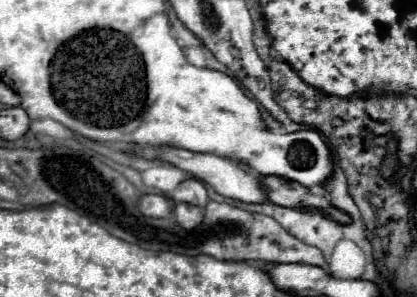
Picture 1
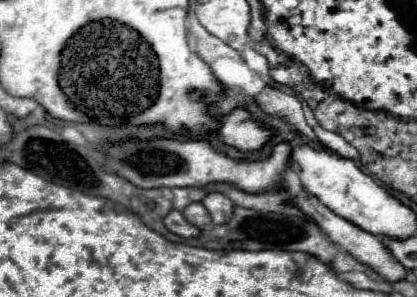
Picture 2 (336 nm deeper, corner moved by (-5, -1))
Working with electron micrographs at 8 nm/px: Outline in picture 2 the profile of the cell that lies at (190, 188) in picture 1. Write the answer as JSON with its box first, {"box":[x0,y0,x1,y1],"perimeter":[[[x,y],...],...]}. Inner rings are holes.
{"box":[202,193,234,225],"perimeter":[[[208,193],[204,199],[202,199],[202,205],[208,209],[214,225],[220,225],[220,223],[226,223],[230,221],[232,217],[232,209],[234,209],[234,203],[224,195],[224,193]]]}

